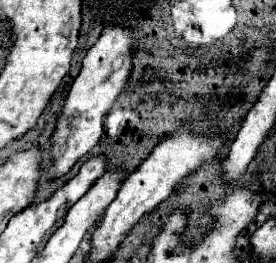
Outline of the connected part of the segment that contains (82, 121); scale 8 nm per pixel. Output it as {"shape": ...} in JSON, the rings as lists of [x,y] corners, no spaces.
{"shape":[[[109,28],[99,36],[97,44],[91,46],[89,52],[85,54],[81,72],[73,80],[71,90],[65,96],[65,104],[57,116],[55,132],[51,136],[51,164],[47,168],[47,174],[51,180],[65,176],[75,166],[75,162],[81,156],[85,156],[103,136],[105,114],[111,110],[115,98],[119,96],[131,72],[133,44],[135,44],[135,38],[131,36],[131,32],[121,28]]]}

